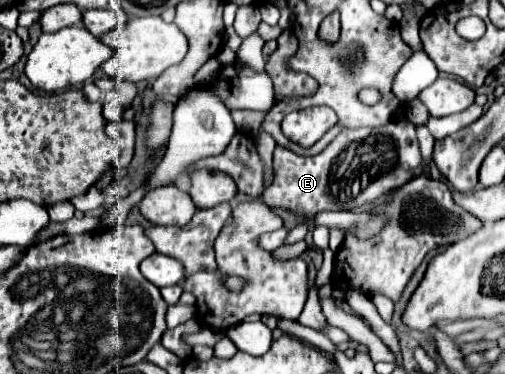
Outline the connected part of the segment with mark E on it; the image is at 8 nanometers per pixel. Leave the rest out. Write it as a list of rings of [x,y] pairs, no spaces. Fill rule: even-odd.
[[[409,119],[389,121],[375,129],[343,129],[327,149],[315,157],[299,157],[285,147],[275,147],[275,179],[263,193],[263,201],[273,207],[291,209],[305,219],[313,219],[319,211],[349,211],[381,199],[387,191],[411,181],[421,163],[423,157],[417,143],[417,131]],[[355,183],[359,185],[357,195]]]

